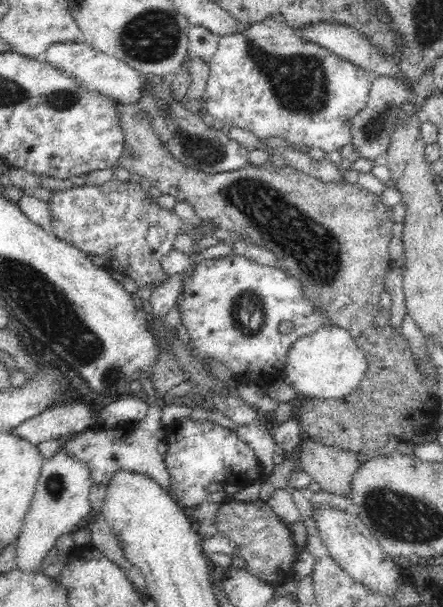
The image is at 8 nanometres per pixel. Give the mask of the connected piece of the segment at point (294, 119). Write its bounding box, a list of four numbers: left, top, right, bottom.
[203,16,374,154]

